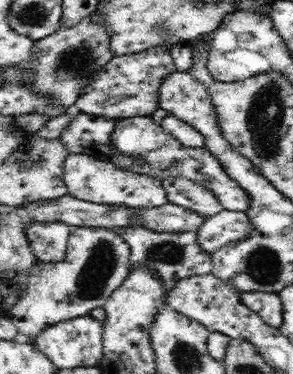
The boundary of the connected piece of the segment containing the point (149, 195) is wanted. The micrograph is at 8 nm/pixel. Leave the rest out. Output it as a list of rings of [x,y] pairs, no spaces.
[[[71,153],[65,162],[64,181],[69,195],[98,205],[125,205],[131,208],[154,209],[168,203],[167,191],[159,177],[139,171],[123,170],[116,165]]]

